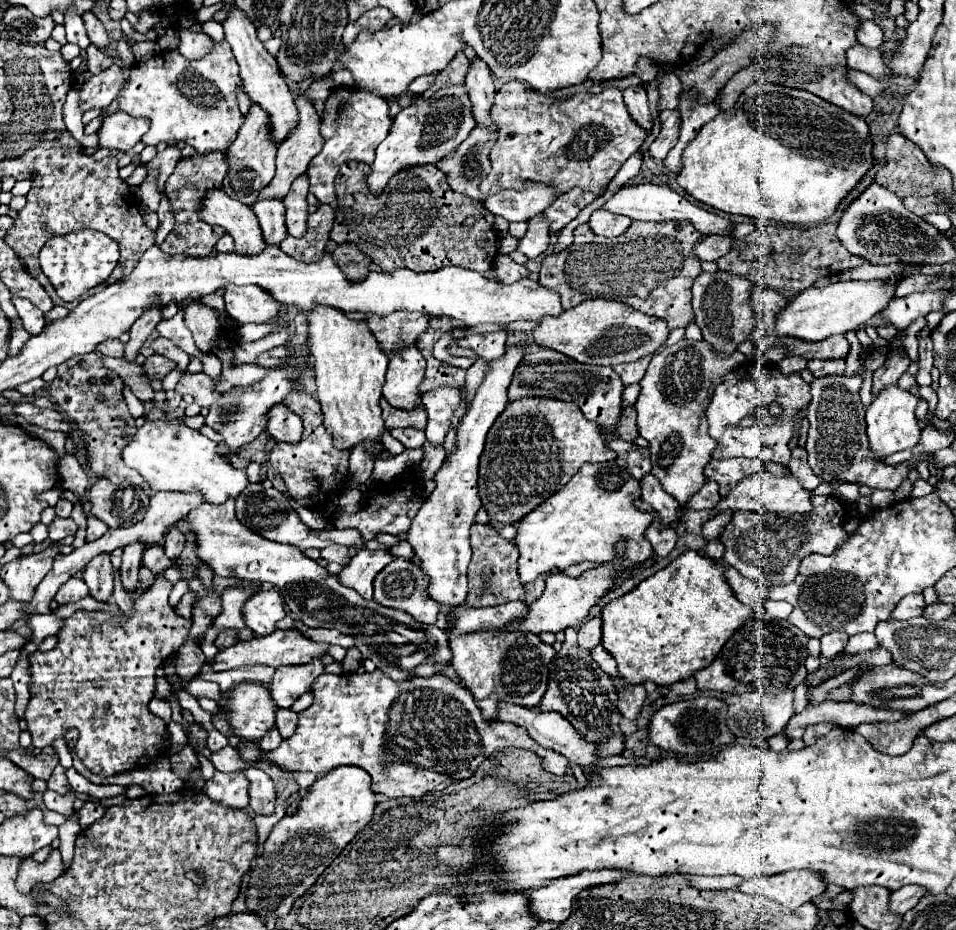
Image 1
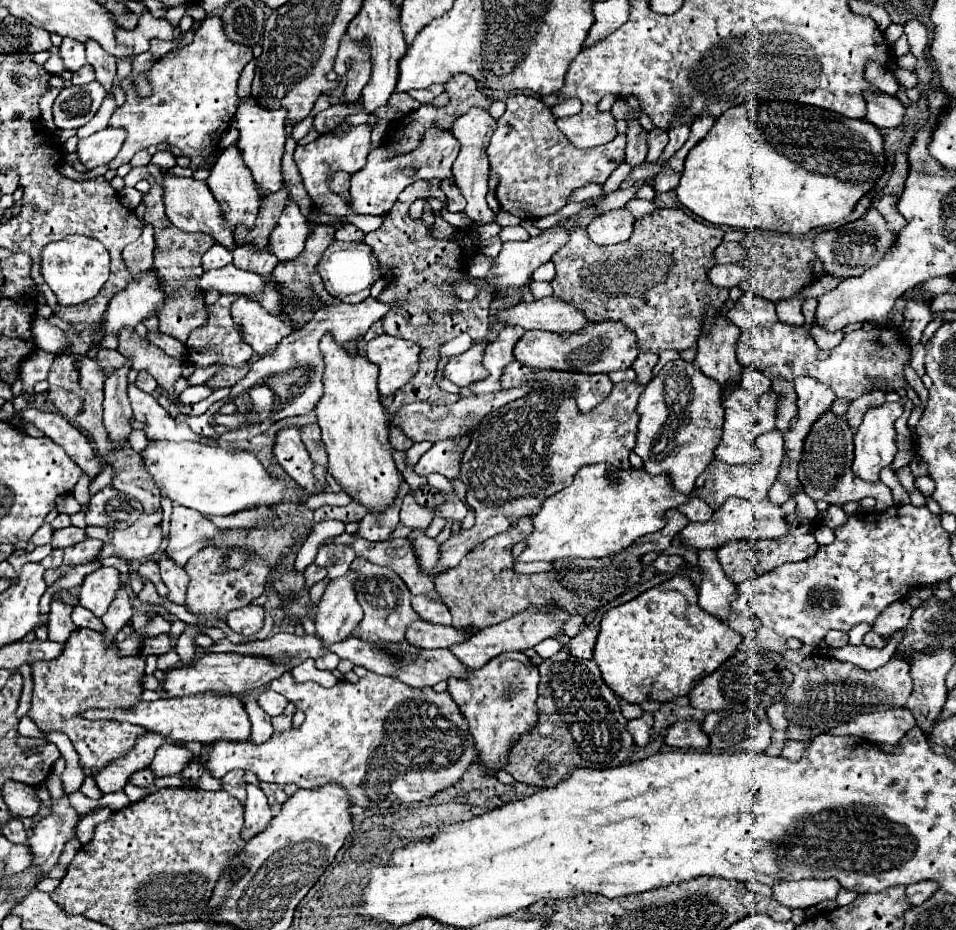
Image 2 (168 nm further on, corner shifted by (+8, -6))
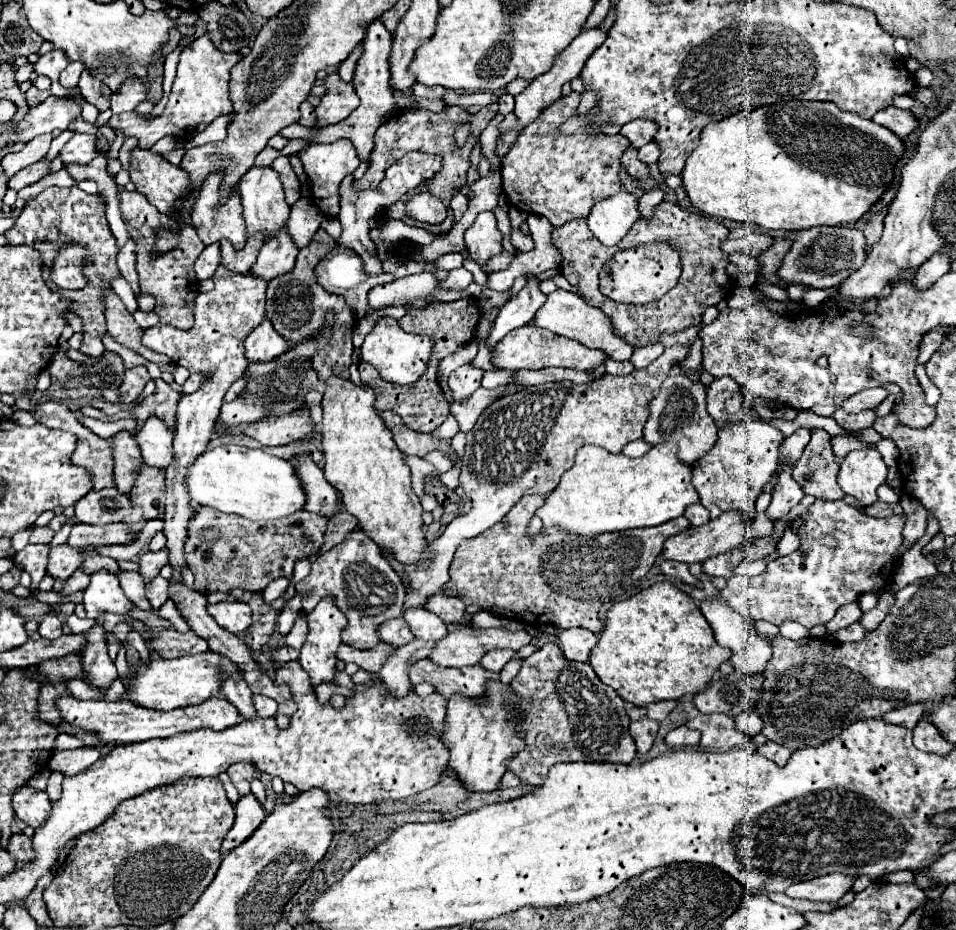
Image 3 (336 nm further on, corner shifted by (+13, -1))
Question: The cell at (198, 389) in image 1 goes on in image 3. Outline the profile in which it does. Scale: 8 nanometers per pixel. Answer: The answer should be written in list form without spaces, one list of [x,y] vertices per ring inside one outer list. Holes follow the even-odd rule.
[[[106,291],[104,297],[106,303],[106,321],[108,321],[108,333],[112,335],[112,339],[132,351],[136,351],[138,355],[142,355],[146,361],[156,363],[162,371],[172,371],[174,365],[172,361],[168,361],[166,355],[156,353],[148,347],[142,345],[142,329],[136,325],[136,321],[132,319],[132,315],[126,311],[124,303],[120,301],[120,297],[114,291]]]

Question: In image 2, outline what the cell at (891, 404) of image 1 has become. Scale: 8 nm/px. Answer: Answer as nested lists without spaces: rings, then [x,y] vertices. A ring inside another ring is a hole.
[[[885,402],[879,408],[871,408],[865,416],[861,426],[857,428],[855,434],[855,460],[853,460],[853,474],[865,482],[877,482],[879,472],[883,466],[889,466],[893,462],[893,456],[897,452],[895,448],[895,420],[903,414],[903,404],[901,402]]]

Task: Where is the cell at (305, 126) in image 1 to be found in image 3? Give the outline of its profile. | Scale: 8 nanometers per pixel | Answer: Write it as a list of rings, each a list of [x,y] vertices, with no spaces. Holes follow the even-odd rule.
[[[252,233],[242,249],[234,249],[228,239],[220,241],[222,265],[226,265],[228,269],[232,269],[236,273],[248,273],[256,261],[256,257],[258,257],[262,243],[264,243],[264,235],[260,235],[260,233]]]

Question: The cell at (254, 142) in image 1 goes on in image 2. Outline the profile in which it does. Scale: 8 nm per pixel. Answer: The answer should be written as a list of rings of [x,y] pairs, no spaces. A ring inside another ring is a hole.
[[[231,144],[215,162],[215,166],[211,168],[211,174],[207,178],[207,186],[213,192],[215,200],[219,202],[221,210],[223,210],[223,218],[227,220],[229,228],[235,228],[237,224],[243,224],[245,228],[253,228],[255,226],[255,218],[261,206],[261,198],[259,198],[259,188],[255,186],[249,168],[245,166],[241,152],[237,150],[235,144]]]

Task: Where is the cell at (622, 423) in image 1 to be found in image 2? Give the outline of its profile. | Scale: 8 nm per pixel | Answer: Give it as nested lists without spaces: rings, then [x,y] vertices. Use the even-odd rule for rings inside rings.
[[[635,380],[619,382],[613,386],[605,402],[597,404],[593,410],[589,410],[589,414],[581,414],[573,398],[543,400],[537,394],[525,396],[517,402],[509,402],[501,406],[501,410],[487,414],[487,418],[471,434],[471,444],[467,446],[463,462],[461,462],[461,480],[467,486],[467,502],[475,510],[475,524],[467,530],[461,530],[459,534],[451,534],[451,538],[439,546],[439,562],[435,572],[439,574],[459,566],[465,554],[469,554],[477,544],[481,544],[483,540],[495,534],[507,532],[521,516],[533,516],[541,508],[545,498],[549,498],[551,494],[557,494],[559,490],[567,488],[573,482],[573,476],[581,466],[591,462],[609,462],[617,468],[631,468],[629,454],[635,448],[637,422],[639,422],[637,402],[643,388],[645,386]]]

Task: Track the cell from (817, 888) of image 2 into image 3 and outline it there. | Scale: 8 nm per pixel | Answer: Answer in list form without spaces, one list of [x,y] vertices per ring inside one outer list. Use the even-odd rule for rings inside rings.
[[[830,873],[810,881],[794,883],[784,893],[788,897],[798,897],[798,899],[836,903],[852,887],[852,883],[854,883],[852,877],[844,877],[842,873]]]

